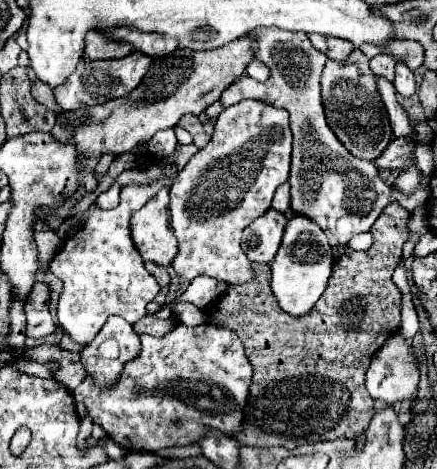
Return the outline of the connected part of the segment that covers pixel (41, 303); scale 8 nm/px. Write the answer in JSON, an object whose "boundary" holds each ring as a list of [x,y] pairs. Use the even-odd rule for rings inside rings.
{"boundary":[[[37,283],[31,291],[29,301],[25,303],[27,313],[27,337],[45,337],[55,331],[55,321],[49,311],[51,287],[47,283]]]}

